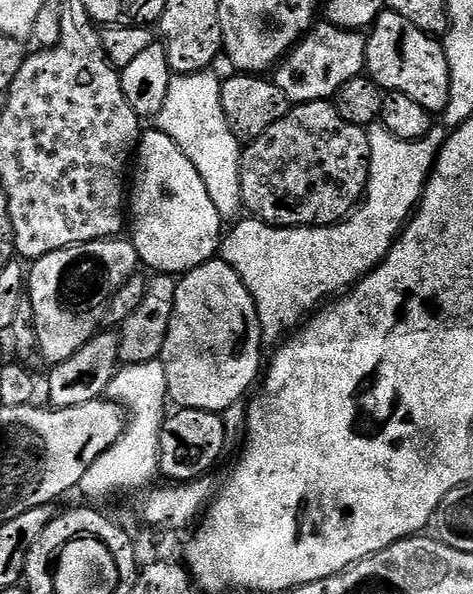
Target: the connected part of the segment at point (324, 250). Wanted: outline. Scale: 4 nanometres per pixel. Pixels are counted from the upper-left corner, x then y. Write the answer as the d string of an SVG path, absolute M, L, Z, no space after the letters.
M381 124L370 127L367 130L371 153L367 192L363 195L363 201L342 222L335 222L332 226L273 226L260 218L247 216L244 217L244 222L236 221L236 226L224 233L221 243L222 261L227 262L233 272L237 272L249 296L253 296L264 343L282 343L304 319L314 315L324 303L350 290L359 279L383 263L385 256L399 239L403 227L411 221L412 213L418 210L419 201L423 199L423 189L427 187L427 177L431 175L435 157L448 133L446 125L435 124L421 140L401 140Z

